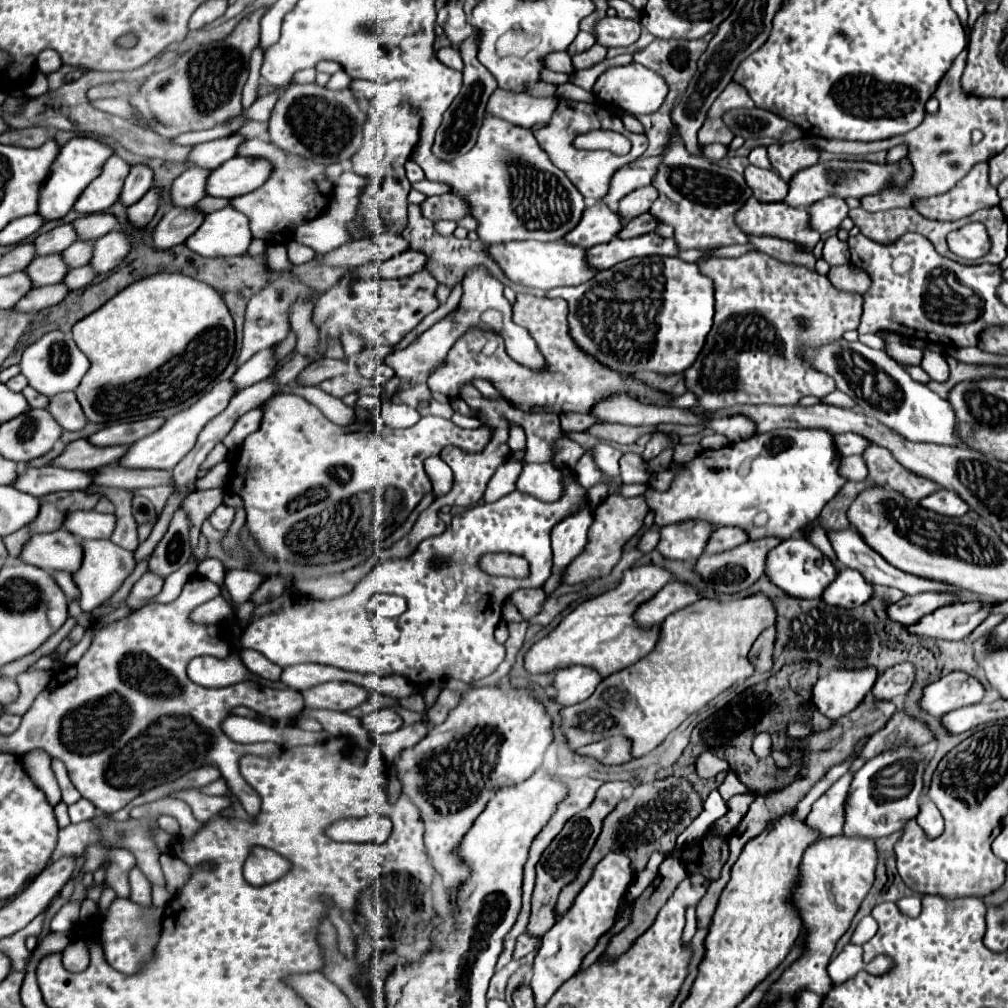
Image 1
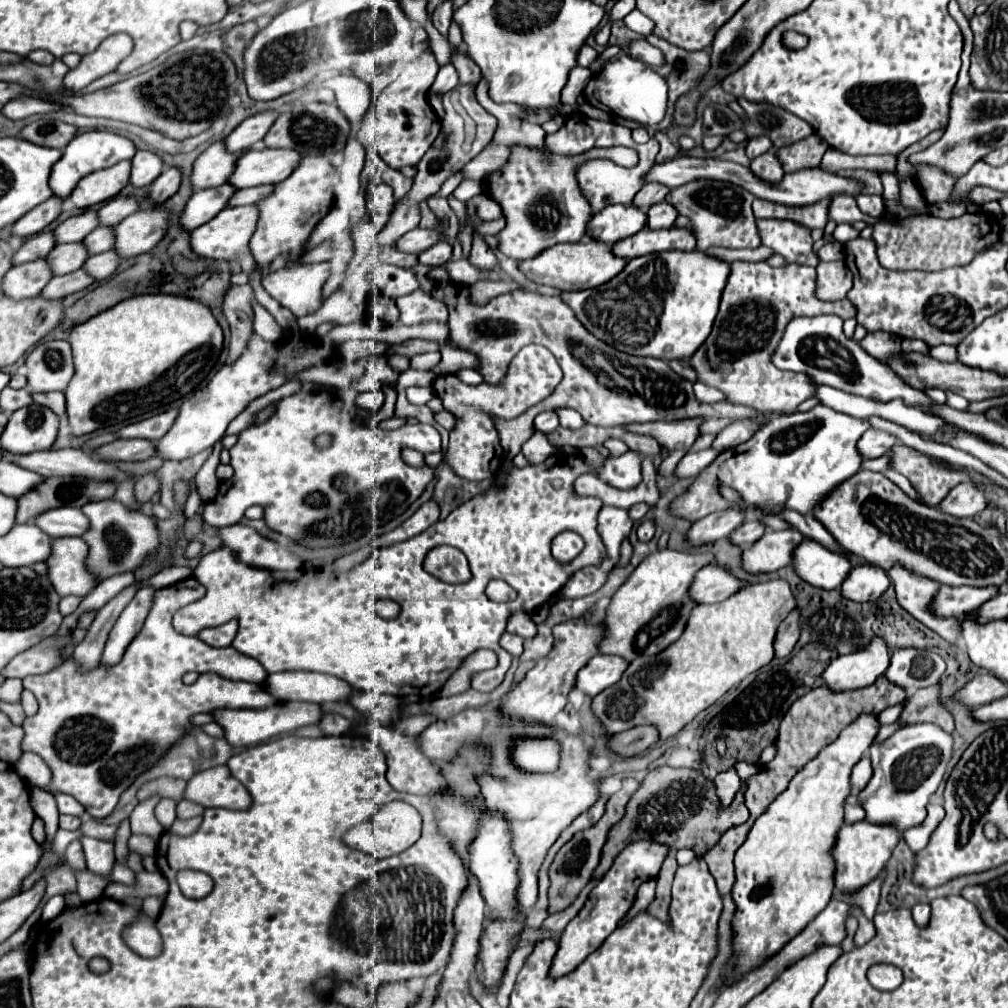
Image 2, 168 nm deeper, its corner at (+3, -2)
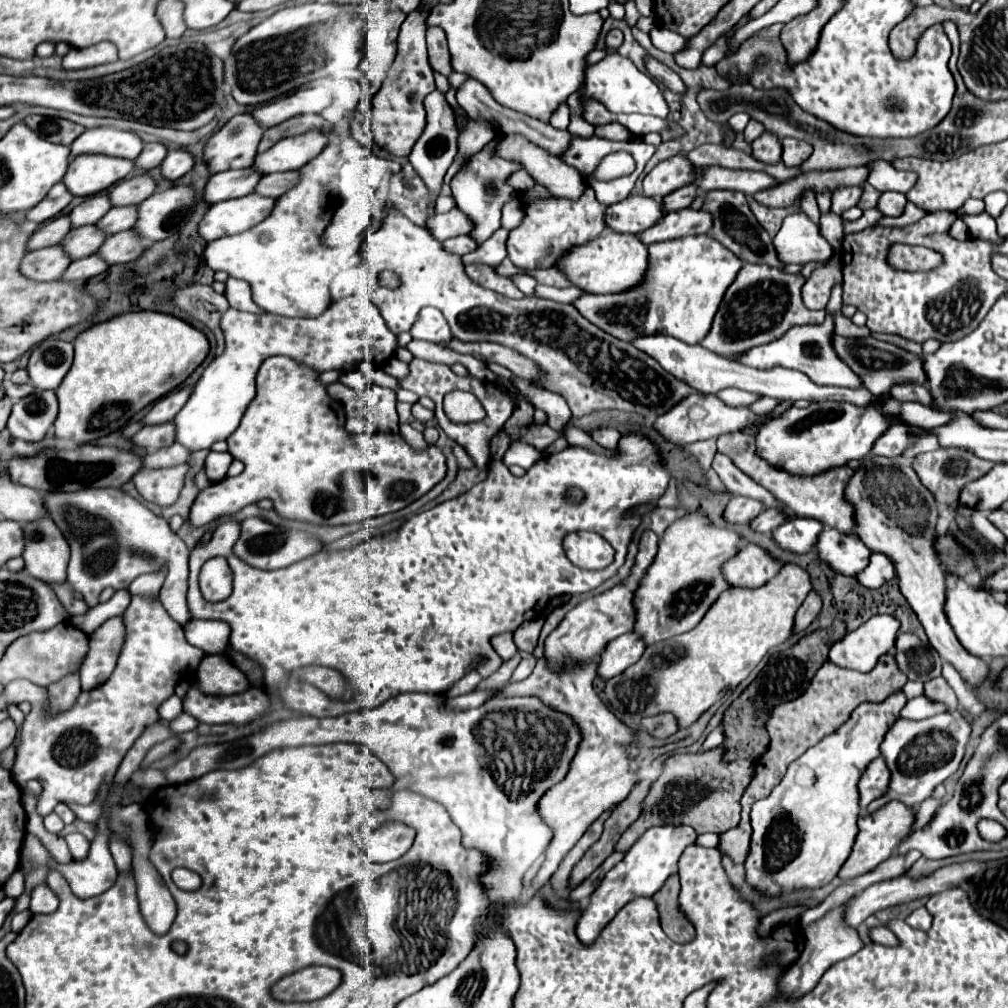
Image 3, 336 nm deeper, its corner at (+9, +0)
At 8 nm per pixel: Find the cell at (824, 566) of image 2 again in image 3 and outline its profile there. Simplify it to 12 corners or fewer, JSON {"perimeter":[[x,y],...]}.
{"perimeter":[[824,527],[816,551],[834,571],[858,575],[872,555],[858,535]]}

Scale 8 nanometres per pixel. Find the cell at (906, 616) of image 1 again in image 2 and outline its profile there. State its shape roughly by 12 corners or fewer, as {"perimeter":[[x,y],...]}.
{"perimeter":[[942,585],[928,611],[960,617],[992,599],[998,589]]}

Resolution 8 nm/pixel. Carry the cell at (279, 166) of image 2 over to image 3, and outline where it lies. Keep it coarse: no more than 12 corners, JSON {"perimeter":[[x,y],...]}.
{"perimeter":[[330,133],[286,137],[256,155],[266,173],[304,167],[328,145]]}

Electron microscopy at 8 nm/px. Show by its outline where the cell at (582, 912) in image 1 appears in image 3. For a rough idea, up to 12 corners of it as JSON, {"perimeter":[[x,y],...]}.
{"perimeter":[[648,829],[592,893],[576,925],[592,943],[632,899],[678,873],[698,833]]}

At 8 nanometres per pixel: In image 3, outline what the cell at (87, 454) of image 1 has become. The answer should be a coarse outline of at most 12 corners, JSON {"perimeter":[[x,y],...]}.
{"perimeter":[[174,421],[146,425],[132,439],[146,451],[176,441]]}

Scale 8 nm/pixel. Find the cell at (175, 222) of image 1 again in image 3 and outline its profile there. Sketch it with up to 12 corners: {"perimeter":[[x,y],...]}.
{"perimeter":[[256,167],[214,173],[204,199],[250,195],[262,173]]}

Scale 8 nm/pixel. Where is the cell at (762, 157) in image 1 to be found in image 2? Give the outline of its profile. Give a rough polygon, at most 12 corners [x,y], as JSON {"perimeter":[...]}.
{"perimeter":[[760,135],[748,141],[746,155],[750,159],[768,153],[772,141]]}

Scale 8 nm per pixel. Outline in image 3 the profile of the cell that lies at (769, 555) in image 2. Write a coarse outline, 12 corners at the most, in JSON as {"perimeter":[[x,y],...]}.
{"perimeter":[[792,517],[774,531],[776,543],[792,553],[810,553],[824,525]]}

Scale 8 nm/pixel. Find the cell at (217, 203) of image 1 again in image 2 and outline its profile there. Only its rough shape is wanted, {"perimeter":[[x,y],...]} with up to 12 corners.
{"perimeter":[[260,185],[252,189],[236,191],[228,207],[254,205],[268,193],[274,185]]}

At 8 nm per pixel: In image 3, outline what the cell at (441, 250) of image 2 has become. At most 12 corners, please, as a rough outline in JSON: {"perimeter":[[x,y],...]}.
{"perimeter":[[460,235],[444,241],[448,251],[456,255],[478,249],[470,235]]}

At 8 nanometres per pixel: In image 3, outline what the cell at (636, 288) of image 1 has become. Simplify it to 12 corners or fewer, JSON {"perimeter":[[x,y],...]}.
{"perimeter":[[710,235],[652,243],[650,279],[574,307],[632,341],[700,343],[742,261]]}

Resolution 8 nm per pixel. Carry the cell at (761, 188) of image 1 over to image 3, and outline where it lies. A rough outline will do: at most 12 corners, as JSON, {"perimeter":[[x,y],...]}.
{"perimeter":[[764,131],[752,143],[752,155],[764,163],[780,163],[782,141]]}

